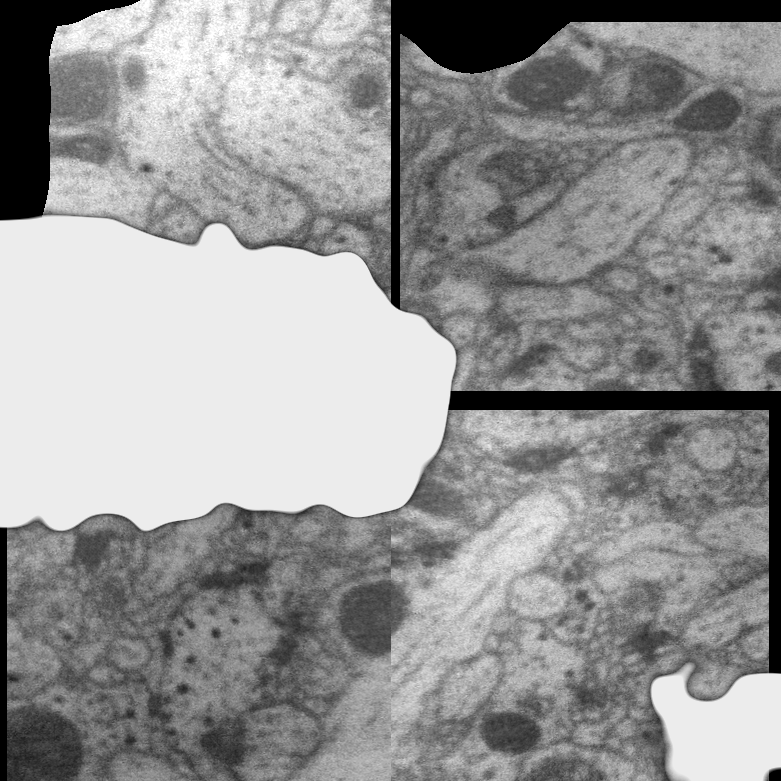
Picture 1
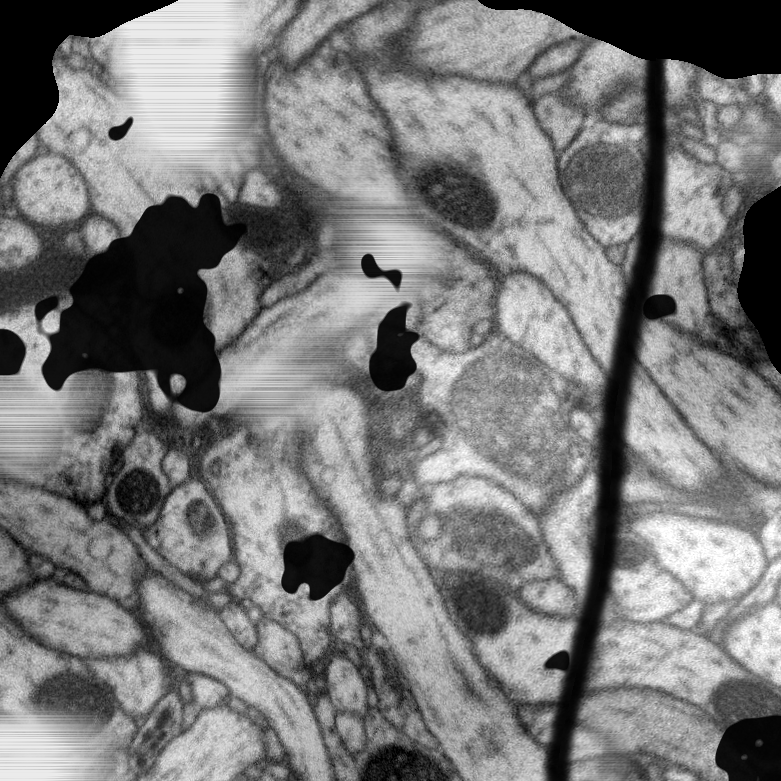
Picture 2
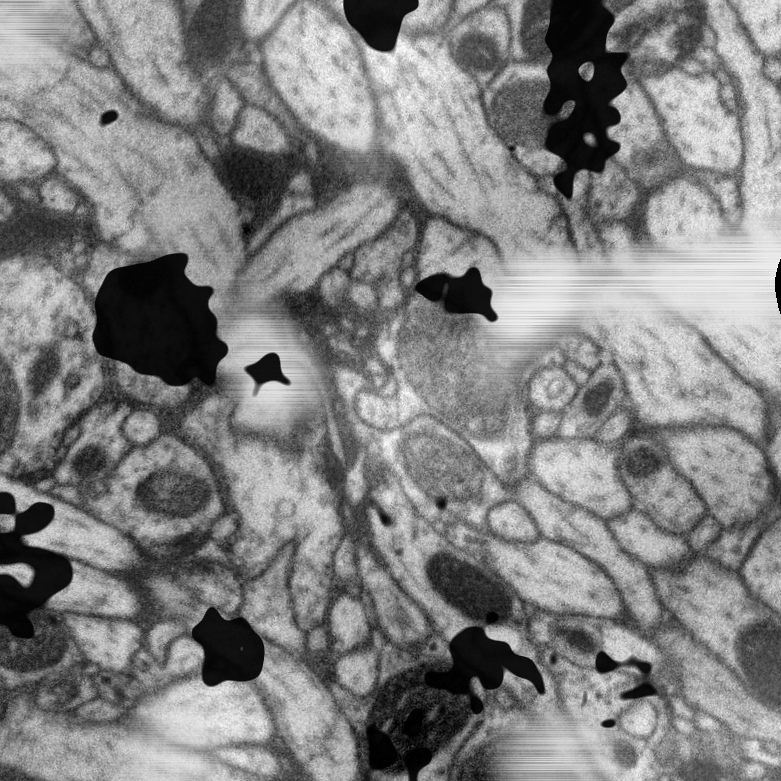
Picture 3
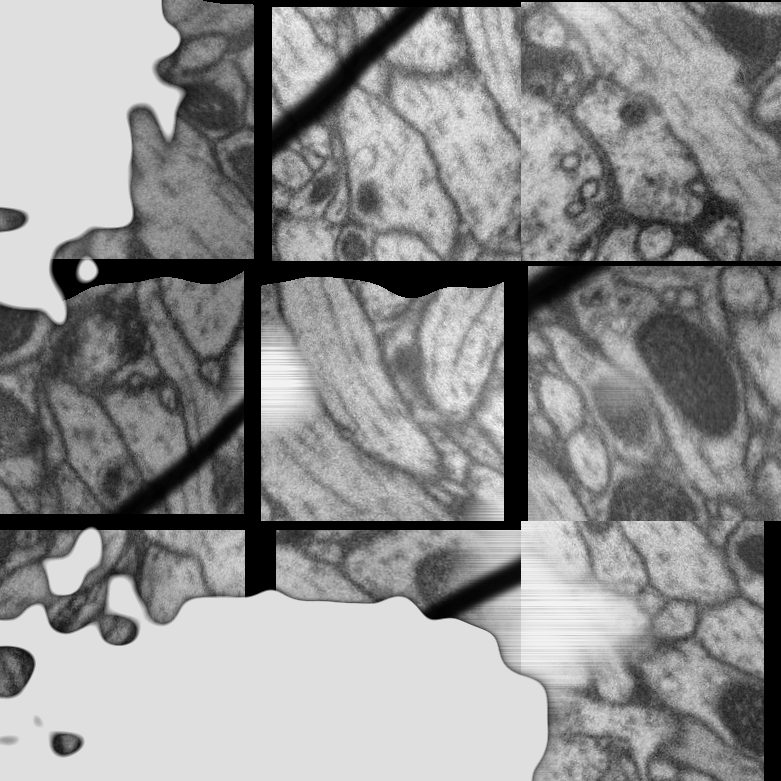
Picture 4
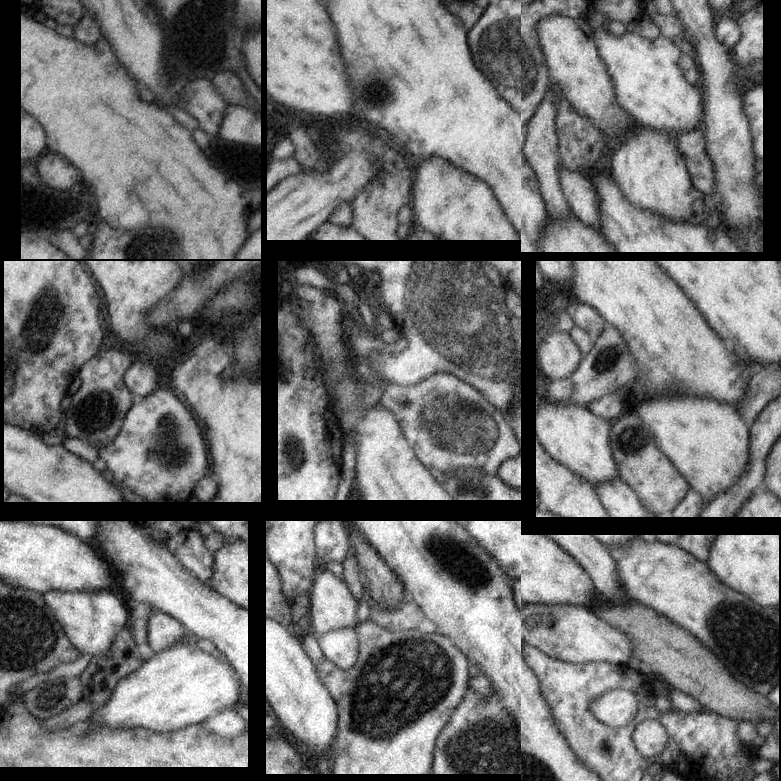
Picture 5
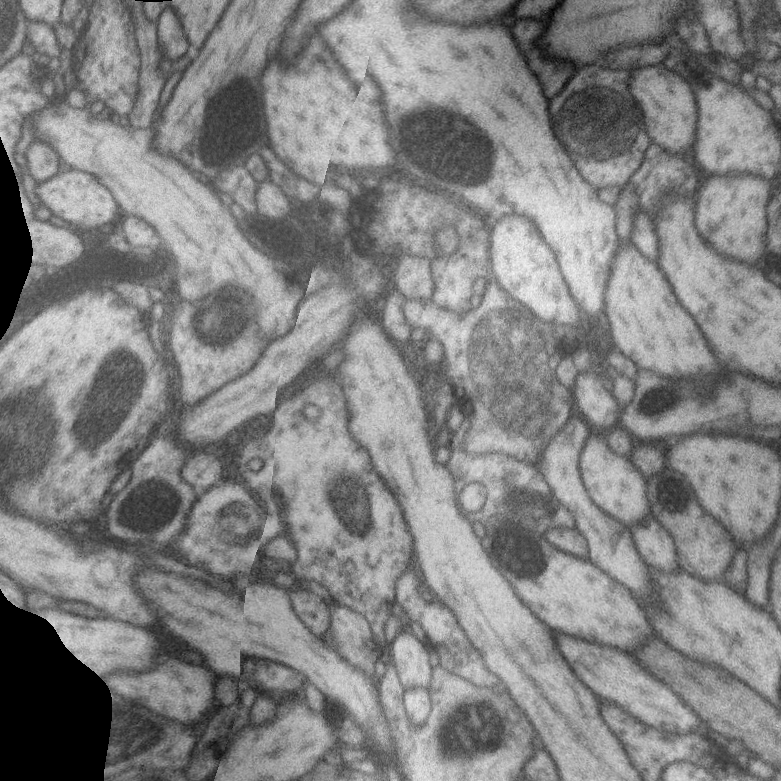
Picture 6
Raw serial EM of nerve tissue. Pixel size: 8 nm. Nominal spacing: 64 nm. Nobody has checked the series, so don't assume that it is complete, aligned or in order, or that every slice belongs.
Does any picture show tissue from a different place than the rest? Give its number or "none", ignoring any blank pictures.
1

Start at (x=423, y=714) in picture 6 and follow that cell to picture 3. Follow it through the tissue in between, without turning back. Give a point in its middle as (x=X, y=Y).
(x=356, y=671)

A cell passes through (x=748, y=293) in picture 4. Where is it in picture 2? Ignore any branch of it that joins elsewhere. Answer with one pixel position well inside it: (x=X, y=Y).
(x=547, y=596)

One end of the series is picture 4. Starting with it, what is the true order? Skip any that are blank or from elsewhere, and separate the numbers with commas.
4, 3, 5, 2, 6

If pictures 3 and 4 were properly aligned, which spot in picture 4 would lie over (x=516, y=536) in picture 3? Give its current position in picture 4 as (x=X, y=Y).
(x=746, y=297)

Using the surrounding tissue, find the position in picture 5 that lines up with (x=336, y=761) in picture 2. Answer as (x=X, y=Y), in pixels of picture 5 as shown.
(x=327, y=691)

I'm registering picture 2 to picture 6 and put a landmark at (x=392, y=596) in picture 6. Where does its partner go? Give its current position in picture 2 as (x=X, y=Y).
(x=328, y=623)

